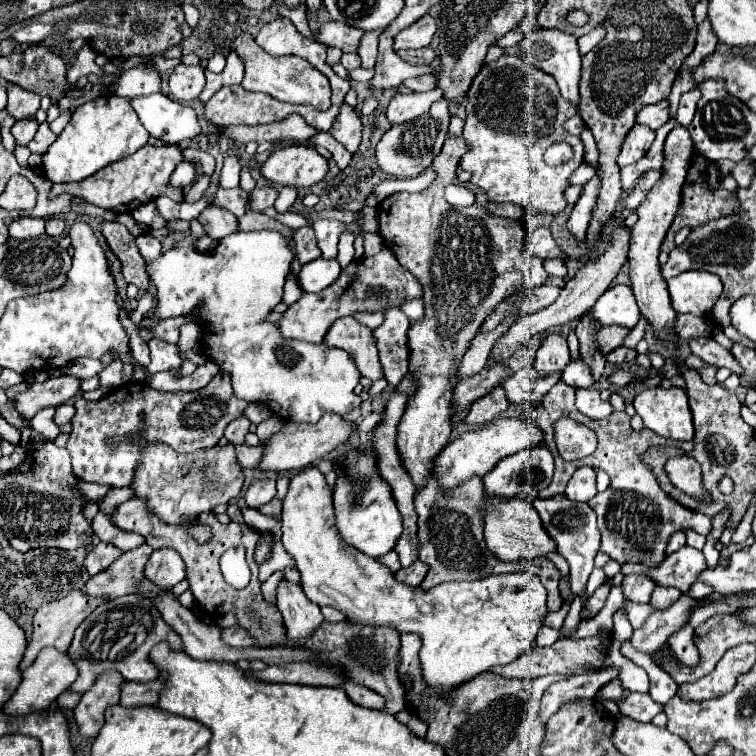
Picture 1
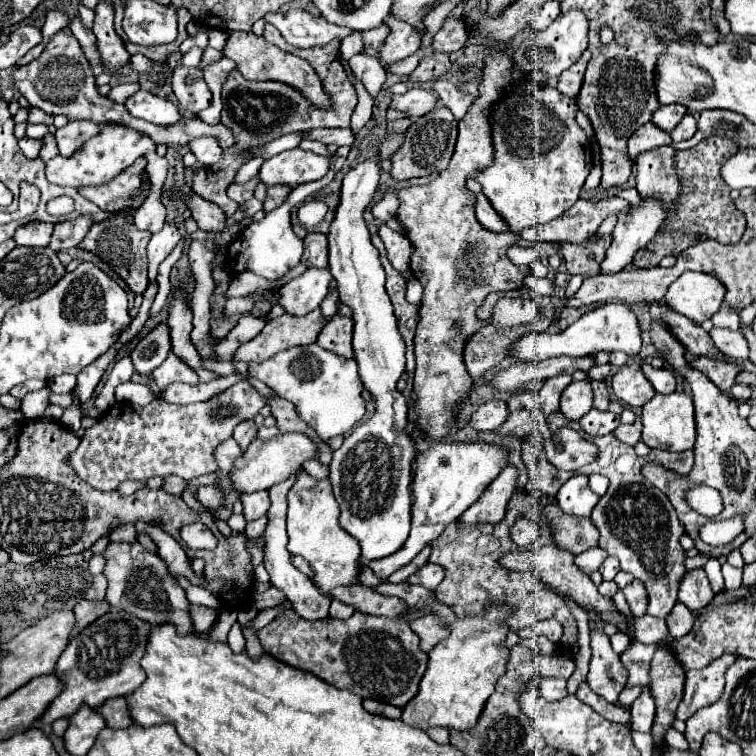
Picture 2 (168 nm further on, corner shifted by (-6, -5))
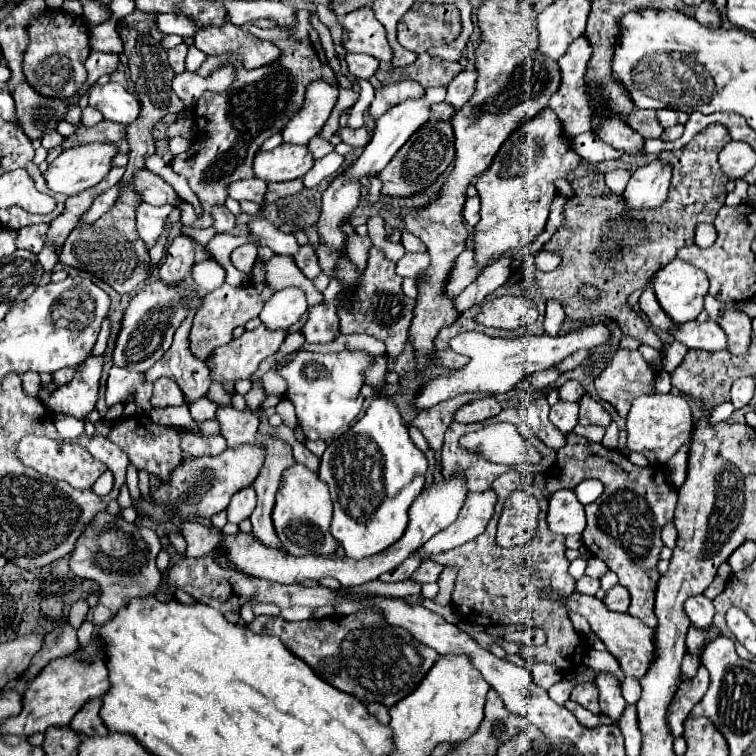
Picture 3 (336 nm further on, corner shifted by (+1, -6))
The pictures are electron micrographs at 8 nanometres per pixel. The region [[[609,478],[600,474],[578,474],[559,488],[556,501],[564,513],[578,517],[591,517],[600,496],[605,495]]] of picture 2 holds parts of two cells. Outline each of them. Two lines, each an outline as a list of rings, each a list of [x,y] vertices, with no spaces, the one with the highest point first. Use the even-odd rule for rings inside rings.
[[[574,473],[556,495],[556,501],[564,513],[578,517],[591,517],[595,505],[600,501],[600,495],[589,487],[588,474]]]
[[[588,474],[589,477],[589,487],[597,495],[603,496],[607,491],[610,481],[609,478],[604,477],[600,474]]]

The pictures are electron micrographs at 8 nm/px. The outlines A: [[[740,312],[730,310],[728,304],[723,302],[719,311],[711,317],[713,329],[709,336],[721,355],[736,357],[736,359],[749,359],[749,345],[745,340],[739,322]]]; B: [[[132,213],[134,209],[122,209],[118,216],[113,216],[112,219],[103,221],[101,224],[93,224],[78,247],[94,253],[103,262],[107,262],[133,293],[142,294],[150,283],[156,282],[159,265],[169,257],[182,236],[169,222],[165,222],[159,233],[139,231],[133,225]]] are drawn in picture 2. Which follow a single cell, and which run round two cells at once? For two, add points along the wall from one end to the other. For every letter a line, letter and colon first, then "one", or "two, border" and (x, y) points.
A: two, border (713, 326), (729, 328), (731, 330), (740, 329)
B: two, border (152, 234), (145, 248), (147, 278), (151, 282)

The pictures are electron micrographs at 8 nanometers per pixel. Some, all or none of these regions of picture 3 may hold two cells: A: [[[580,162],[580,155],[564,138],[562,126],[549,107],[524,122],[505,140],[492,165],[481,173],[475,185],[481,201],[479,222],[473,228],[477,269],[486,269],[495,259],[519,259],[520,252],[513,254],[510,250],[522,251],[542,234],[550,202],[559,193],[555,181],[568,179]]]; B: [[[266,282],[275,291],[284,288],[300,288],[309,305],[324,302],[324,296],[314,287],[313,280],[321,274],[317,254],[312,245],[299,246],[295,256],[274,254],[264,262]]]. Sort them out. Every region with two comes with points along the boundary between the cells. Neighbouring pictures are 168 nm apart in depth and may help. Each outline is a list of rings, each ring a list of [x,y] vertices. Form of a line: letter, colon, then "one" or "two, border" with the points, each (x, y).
A: one
B: two, border (293, 256), (292, 259), (295, 265), (312, 281)

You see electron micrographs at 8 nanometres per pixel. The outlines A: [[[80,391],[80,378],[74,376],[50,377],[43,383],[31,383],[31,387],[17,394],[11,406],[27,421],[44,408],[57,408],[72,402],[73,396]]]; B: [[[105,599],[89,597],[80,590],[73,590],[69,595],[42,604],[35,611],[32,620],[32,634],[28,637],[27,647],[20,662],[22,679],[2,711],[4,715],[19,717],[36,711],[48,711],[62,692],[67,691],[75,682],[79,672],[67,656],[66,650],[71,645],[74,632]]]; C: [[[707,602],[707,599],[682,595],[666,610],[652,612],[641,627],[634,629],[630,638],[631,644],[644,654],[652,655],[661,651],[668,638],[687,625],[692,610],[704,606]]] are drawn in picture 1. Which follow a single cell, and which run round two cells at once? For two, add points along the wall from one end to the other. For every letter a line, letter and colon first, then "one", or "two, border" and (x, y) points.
A: one
B: two, border (65, 652), (51, 646), (46, 646), (36, 655), (33, 662), (22, 671)
C: one

